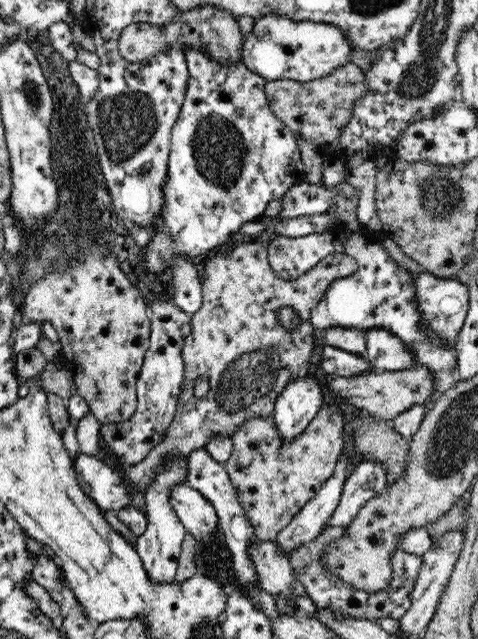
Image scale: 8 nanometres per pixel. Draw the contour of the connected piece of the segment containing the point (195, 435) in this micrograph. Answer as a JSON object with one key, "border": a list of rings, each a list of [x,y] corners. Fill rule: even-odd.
{"border":[[[246,241],[245,243],[236,246],[234,251],[230,253],[230,257],[216,256],[205,265],[205,276],[203,283],[201,284],[203,293],[202,307],[192,315],[190,335],[186,336],[184,347],[182,349],[182,357],[184,358],[185,365],[185,379],[181,385],[182,391],[178,399],[174,421],[165,432],[162,441],[160,441],[160,443],[158,443],[158,445],[156,445],[156,447],[154,447],[154,449],[140,461],[140,463],[125,467],[124,475],[121,477],[121,484],[124,488],[124,492],[126,492],[126,496],[130,498],[130,501],[132,501],[136,494],[142,494],[144,496],[147,493],[146,489],[150,487],[150,483],[155,481],[155,478],[169,465],[169,462],[174,462],[175,460],[180,460],[181,458],[188,456],[188,453],[192,453],[194,449],[205,447],[206,443],[209,443],[212,439],[218,438],[219,436],[230,437],[234,435],[236,431],[240,430],[242,423],[246,423],[248,419],[258,419],[258,417],[266,419],[266,417],[273,415],[273,409],[275,408],[278,395],[286,389],[286,385],[290,385],[295,379],[298,379],[303,375],[306,366],[308,365],[308,359],[310,359],[310,353],[312,353],[312,349],[314,349],[314,338],[317,331],[311,324],[311,311],[322,301],[322,299],[324,299],[327,290],[330,289],[333,284],[347,282],[349,277],[354,272],[358,271],[358,268],[358,262],[352,256],[336,252],[328,254],[322,261],[320,261],[320,263],[318,263],[318,265],[311,267],[310,271],[304,272],[301,276],[294,279],[284,279],[278,276],[274,269],[272,269],[272,266],[269,264],[266,242],[260,241]],[[284,307],[289,307],[295,311],[297,321],[299,321],[297,328],[286,328],[286,326],[280,322],[280,311],[282,311]],[[202,375],[208,377],[209,389],[205,395],[197,397],[194,392],[194,389],[196,389],[196,379],[202,377]]]}

